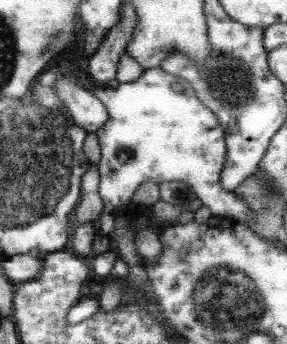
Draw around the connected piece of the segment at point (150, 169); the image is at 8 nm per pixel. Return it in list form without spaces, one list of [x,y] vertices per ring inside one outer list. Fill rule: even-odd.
[[[158,66],[144,69],[134,82],[118,83],[116,87],[106,86],[102,89],[90,86],[86,81],[80,81],[80,86],[98,97],[108,115],[106,122],[95,132],[100,149],[100,159],[96,165],[99,176],[98,196],[102,199],[102,210],[93,222],[95,234],[107,235],[112,232],[115,214],[122,207],[128,207],[134,191],[144,182],[154,182],[156,185],[162,182],[183,182],[212,215],[237,223],[244,223],[252,216],[240,197],[222,189],[220,170],[226,158],[224,129],[218,124],[216,115],[196,98],[192,86],[186,80],[166,74]]]

